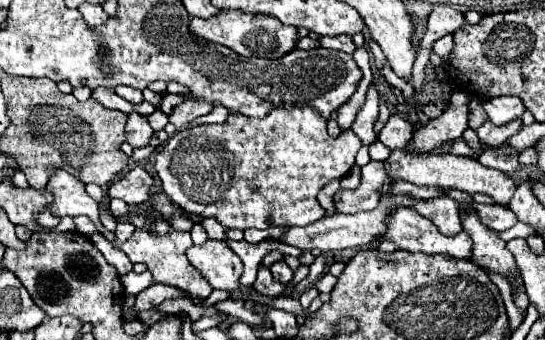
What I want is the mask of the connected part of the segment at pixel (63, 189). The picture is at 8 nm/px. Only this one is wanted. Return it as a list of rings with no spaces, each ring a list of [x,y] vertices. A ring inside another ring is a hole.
[[[58,171],[58,173],[54,173],[54,179],[48,181],[46,189],[50,189],[54,193],[52,213],[56,217],[86,215],[86,217],[90,217],[90,221],[94,223],[97,231],[115,245],[115,234],[101,224],[100,217],[98,217],[98,203],[86,193],[84,183],[78,181],[78,177],[72,177],[66,171]]]

